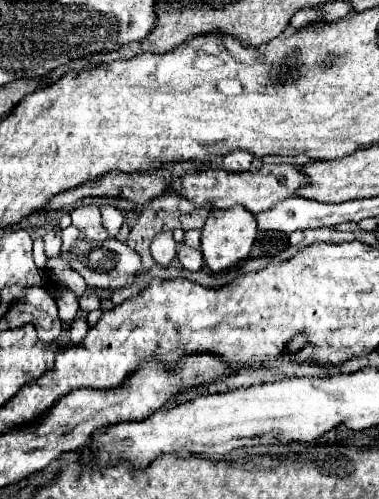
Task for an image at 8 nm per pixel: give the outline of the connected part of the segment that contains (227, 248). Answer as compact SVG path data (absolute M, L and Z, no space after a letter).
M233 207L223 211L211 209L201 233L203 233L201 235L203 259L213 273L221 273L239 265L243 259L247 259L253 247L253 241L257 237L257 221L255 221L255 215L251 215L251 211L247 211L245 207Z

